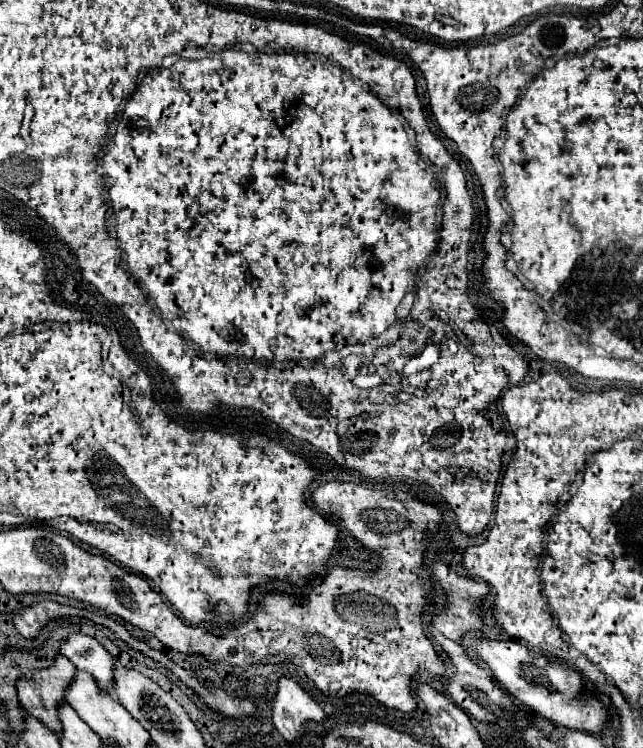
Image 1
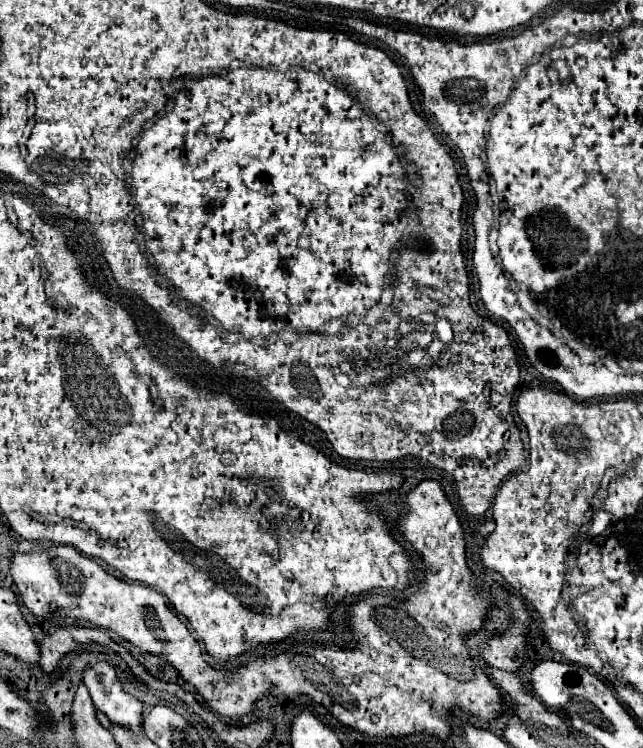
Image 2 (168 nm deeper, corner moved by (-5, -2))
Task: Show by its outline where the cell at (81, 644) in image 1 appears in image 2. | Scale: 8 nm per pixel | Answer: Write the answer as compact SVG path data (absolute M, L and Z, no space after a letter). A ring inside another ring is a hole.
M106 659L96 661L82 673L92 703L108 715L110 721L130 727L132 731L142 731L142 703L124 691L124 685Z

